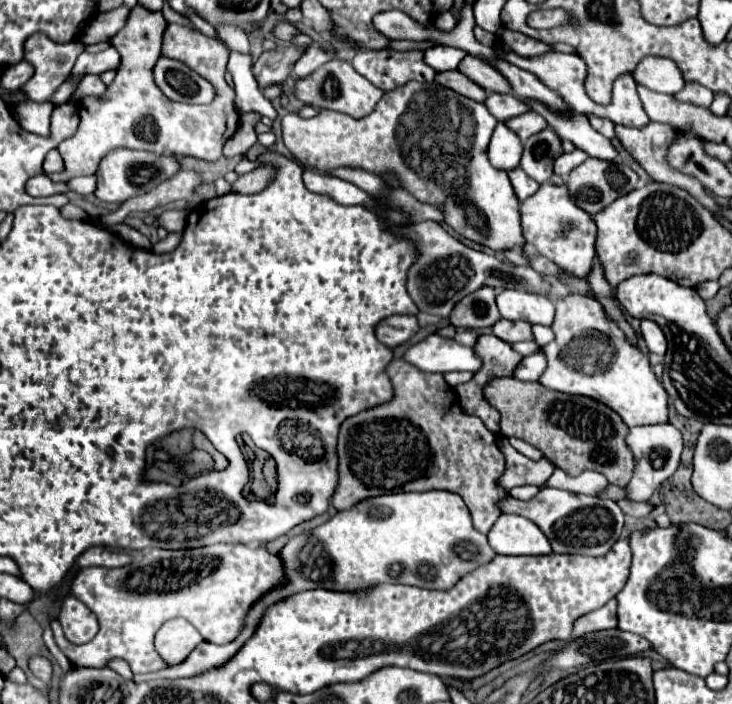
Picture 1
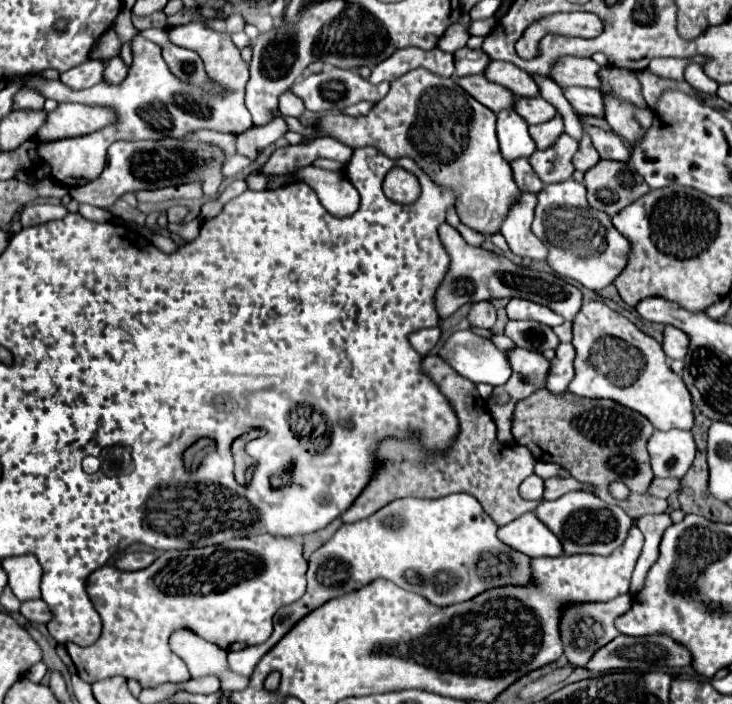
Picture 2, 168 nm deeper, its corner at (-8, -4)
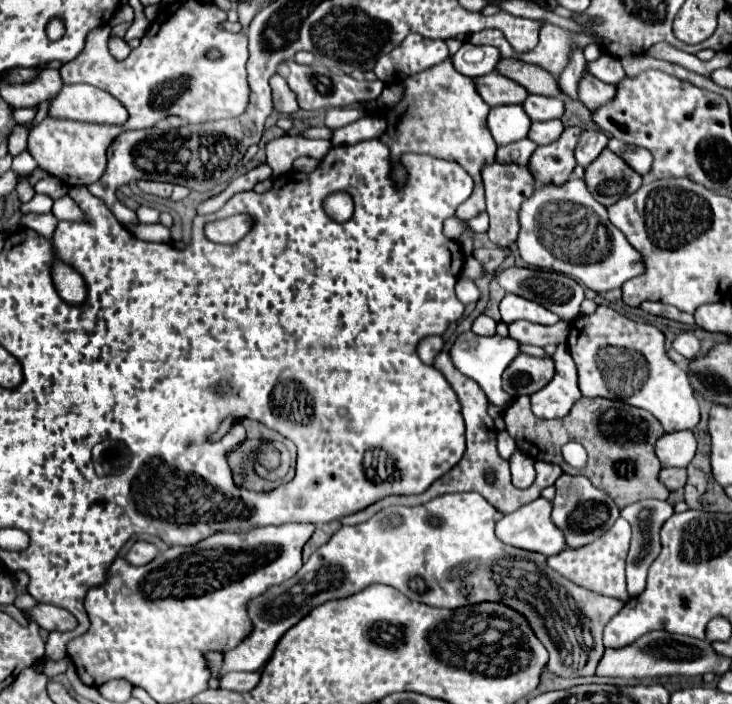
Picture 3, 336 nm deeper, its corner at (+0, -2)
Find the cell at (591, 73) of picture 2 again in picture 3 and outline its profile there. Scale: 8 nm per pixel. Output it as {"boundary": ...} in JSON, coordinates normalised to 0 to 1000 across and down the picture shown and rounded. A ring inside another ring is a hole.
{"boundary":[[[822,77],[814,88],[803,88],[801,91],[801,102],[806,102],[809,108],[814,108],[817,114],[828,116],[828,119],[844,119],[850,116],[850,111],[855,108],[850,99],[850,91],[844,82],[836,82],[833,77]]]}

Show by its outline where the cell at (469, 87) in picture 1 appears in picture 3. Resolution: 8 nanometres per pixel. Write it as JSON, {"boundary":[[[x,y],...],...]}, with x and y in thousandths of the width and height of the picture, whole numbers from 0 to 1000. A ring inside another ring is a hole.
{"boundary":[[[678,102],[648,111],[648,122],[669,153],[689,148],[713,148],[716,139],[721,136],[721,131],[713,122]]]}

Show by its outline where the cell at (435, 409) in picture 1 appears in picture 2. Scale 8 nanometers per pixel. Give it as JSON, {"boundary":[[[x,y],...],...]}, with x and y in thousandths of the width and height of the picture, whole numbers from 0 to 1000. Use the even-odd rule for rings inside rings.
{"boundary":[[[585,503],[577,514],[582,531],[598,545],[604,560],[617,571],[626,597],[628,597],[628,616],[617,634],[617,639],[609,648],[582,648],[574,642],[574,634],[563,625],[525,625],[519,634],[519,645],[525,651],[525,659],[519,662],[516,673],[508,679],[503,693],[489,705],[489,710],[467,730],[470,741],[489,741],[536,710],[544,707],[604,707],[609,702],[620,699],[637,699],[645,702],[661,724],[678,739],[680,747],[689,747],[708,733],[724,727],[738,716],[738,710],[713,710],[709,702],[710,688],[730,672],[734,653],[716,634],[704,632],[694,636],[691,631],[683,631],[678,622],[678,602],[664,585],[664,571],[656,565],[650,545],[639,537],[631,537],[623,526],[617,526],[607,511],[601,511],[598,503]]]}

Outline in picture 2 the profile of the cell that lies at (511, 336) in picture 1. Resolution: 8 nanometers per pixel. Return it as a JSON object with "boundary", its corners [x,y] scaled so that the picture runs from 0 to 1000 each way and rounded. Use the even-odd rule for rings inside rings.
{"boundary":[[[697,455],[691,460],[689,474],[697,477],[705,491],[719,494],[719,497],[732,497],[732,500],[743,500],[765,489],[757,469],[738,457],[699,457]]]}

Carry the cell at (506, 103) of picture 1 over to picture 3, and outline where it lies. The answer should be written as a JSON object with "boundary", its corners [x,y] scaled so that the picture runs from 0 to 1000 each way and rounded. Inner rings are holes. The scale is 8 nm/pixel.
{"boundary":[[[721,136],[713,153],[727,173],[743,173],[770,162],[770,145],[760,136]]]}

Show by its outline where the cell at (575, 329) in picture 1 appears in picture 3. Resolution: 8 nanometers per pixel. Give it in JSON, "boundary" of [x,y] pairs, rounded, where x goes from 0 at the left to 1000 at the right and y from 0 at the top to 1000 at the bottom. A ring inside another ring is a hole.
{"boundary":[[[817,435],[814,443],[809,446],[792,446],[779,457],[779,474],[776,474],[776,497],[787,514],[790,523],[790,548],[795,563],[801,565],[833,565],[833,568],[847,568],[852,574],[877,580],[891,585],[904,608],[910,614],[923,614],[923,611],[945,611],[956,599],[956,580],[948,565],[948,554],[940,543],[940,528],[921,517],[907,494],[907,474],[880,457],[866,457],[833,435]]]}

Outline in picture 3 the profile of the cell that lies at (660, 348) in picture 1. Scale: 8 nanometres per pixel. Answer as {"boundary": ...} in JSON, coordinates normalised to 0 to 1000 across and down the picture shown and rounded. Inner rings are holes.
{"boundary":[[[929,472],[929,474],[923,474],[923,480],[921,480],[921,486],[918,486],[918,494],[923,497],[923,500],[929,500],[934,509],[951,509],[954,503],[959,503],[959,497],[956,497],[956,486],[954,486],[954,480],[945,474],[945,472]]]}

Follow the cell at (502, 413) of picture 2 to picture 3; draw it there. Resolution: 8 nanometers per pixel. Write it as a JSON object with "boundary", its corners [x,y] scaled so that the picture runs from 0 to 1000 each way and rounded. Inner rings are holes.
{"boundary":[[[708,503],[697,520],[689,526],[686,551],[697,563],[730,560],[743,551],[757,534],[754,509],[732,509],[721,503]]]}

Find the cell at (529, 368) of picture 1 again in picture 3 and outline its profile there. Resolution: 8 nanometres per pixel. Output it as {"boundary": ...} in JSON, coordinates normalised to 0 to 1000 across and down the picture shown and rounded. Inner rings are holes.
{"boundary":[[[762,489],[754,506],[760,517],[760,531],[743,554],[727,560],[727,585],[735,594],[768,594],[779,585],[781,574],[795,563],[790,554],[787,520],[776,503],[773,489]]]}

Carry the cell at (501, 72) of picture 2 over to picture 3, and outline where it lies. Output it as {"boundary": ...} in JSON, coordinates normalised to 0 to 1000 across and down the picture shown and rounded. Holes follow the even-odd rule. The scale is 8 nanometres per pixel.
{"boundary":[[[683,85],[678,94],[678,102],[686,108],[694,108],[705,119],[721,128],[721,134],[738,134],[738,136],[762,136],[765,128],[760,128],[760,111],[743,105],[735,94],[716,91],[710,85]]]}

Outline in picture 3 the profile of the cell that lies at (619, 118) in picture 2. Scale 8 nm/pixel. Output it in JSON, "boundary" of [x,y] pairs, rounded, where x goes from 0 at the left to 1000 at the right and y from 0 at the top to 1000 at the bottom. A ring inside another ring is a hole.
{"boundary":[[[801,105],[798,116],[792,116],[792,142],[806,159],[814,159],[820,151],[828,151],[842,136],[842,122],[825,119],[811,108]]]}

